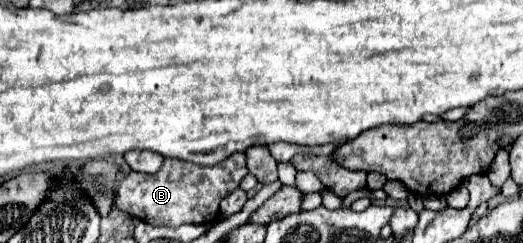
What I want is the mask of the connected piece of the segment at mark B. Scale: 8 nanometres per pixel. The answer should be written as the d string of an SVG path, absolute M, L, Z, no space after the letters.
M235 152L229 160L213 168L197 168L183 160L165 160L155 174L129 172L117 190L115 206L153 226L183 226L183 224L211 224L219 218L219 202L239 188L241 178L247 174L245 153Z

